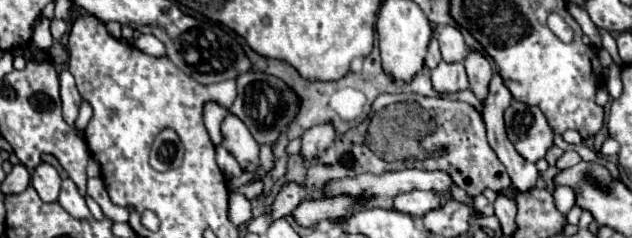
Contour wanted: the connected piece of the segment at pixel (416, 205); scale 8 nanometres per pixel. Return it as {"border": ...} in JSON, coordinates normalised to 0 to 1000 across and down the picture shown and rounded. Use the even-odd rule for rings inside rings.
{"border":[[[649,803],[639,819],[630,819],[623,836],[627,887],[646,895],[652,912],[668,912],[671,895],[693,878],[699,828],[690,803]]]}

